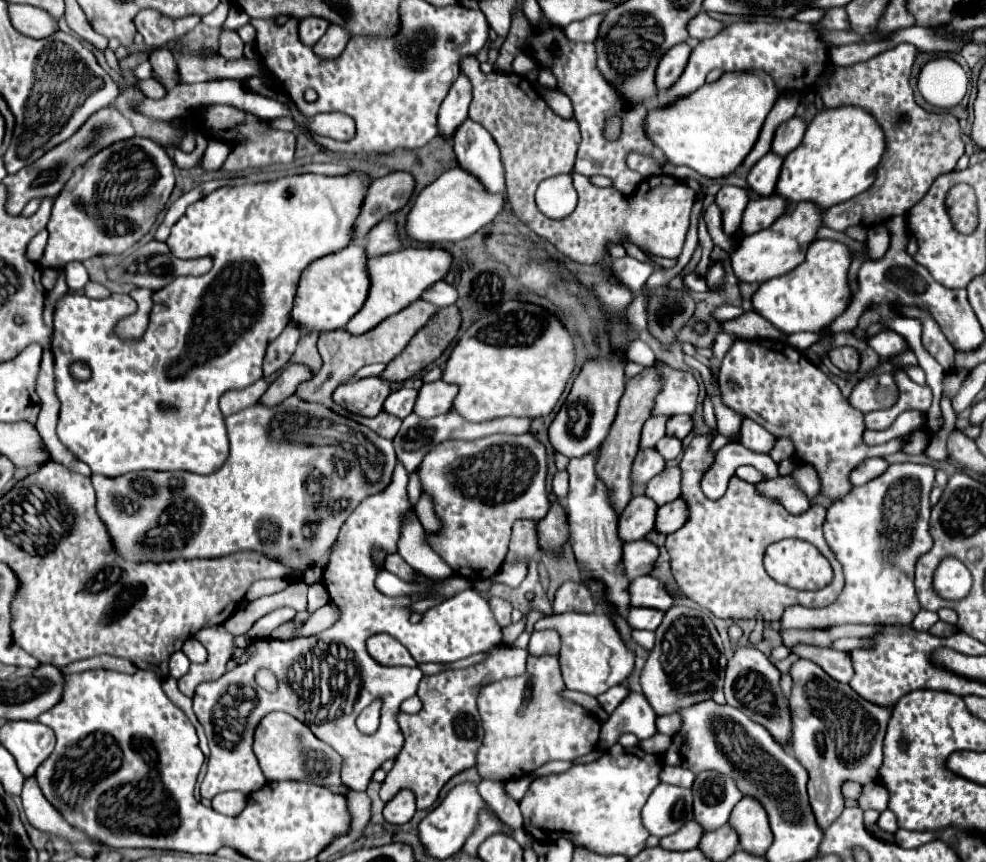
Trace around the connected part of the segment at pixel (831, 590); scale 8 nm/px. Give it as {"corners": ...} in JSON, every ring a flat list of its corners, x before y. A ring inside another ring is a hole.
{"corners":[[713,435,695,437,683,453,683,459,679,463,681,499,689,505,689,521,675,533,667,535,665,541,667,553,671,557,671,573,683,595,723,619,755,619,761,611,765,621,779,621,781,613,789,605,831,605,839,597,845,579,841,563,833,557,833,551,823,537,821,527,825,521,825,509,813,505,801,515,791,515,785,511,783,505,779,505,777,499,757,495,753,484,739,479,736,475,729,480,723,499,707,499,699,489,699,479,713,463,713,453,707,451,711,437],[785,537,809,541,831,561,835,577,827,587,823,587,821,591,797,591,769,577,763,567,763,553,771,543,777,543]]}

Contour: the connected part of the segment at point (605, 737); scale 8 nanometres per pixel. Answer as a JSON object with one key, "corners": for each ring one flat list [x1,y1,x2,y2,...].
{"corners":[[631,691,601,725,599,747,609,749,623,733,635,733,639,739,649,739,657,731,655,717,657,715,649,701,645,701,645,695]]}

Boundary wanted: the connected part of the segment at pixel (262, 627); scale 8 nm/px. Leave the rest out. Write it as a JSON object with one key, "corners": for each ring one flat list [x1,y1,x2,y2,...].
{"corners":[[281,607,281,609,277,609,277,611,273,611,273,613,267,613,265,617,261,617,261,619,251,627,249,637,251,637,251,639,253,639,253,637,265,639,265,637,271,635,271,631,273,631,277,625,293,619,295,615,296,611,293,611,291,607]]}

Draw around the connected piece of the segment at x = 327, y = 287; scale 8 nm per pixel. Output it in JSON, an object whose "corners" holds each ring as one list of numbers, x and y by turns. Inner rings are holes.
{"corners":[[351,243,345,249,331,253,329,257,319,257,317,261,313,261,313,265,309,265,301,275,297,297,291,311,291,321,297,327,317,333,329,329,343,329,367,299,369,277,365,261,365,251,359,243]]}

